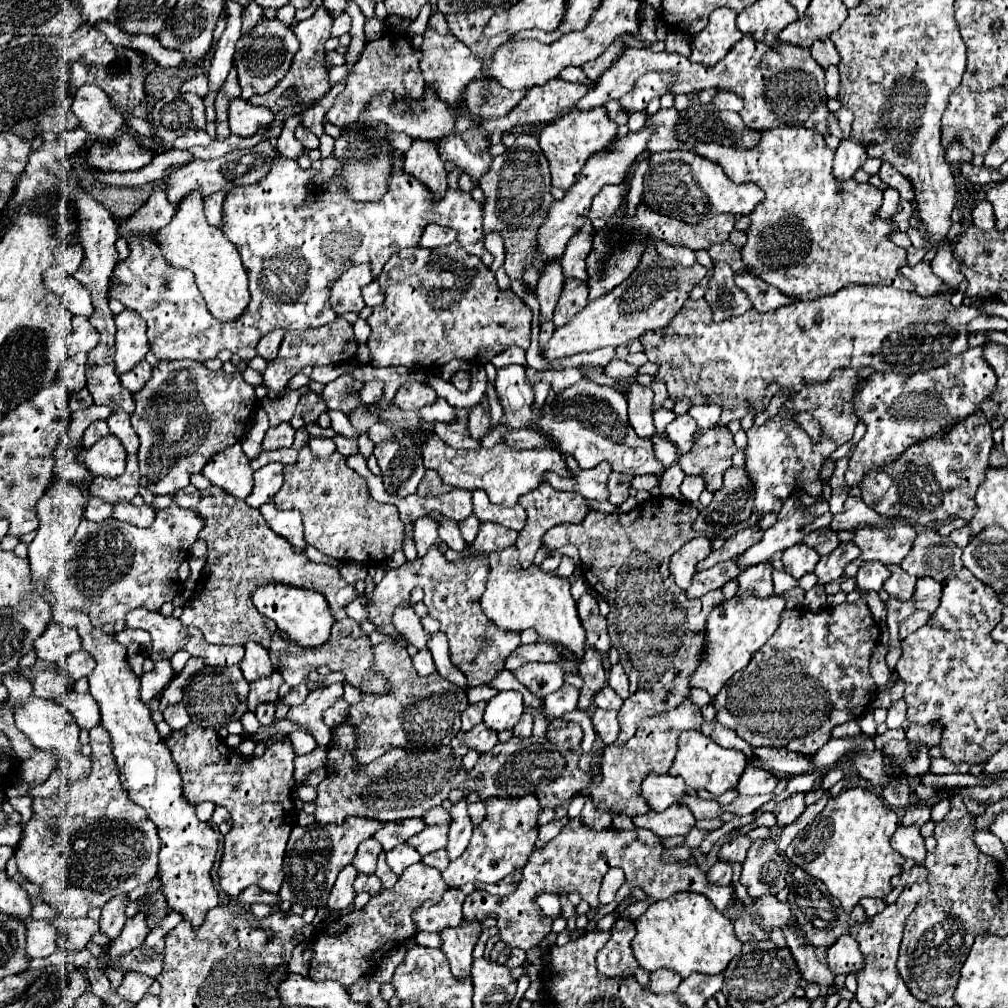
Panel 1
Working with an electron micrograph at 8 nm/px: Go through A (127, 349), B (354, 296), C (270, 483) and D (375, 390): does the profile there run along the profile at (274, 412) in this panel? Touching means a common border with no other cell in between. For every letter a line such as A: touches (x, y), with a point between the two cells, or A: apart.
A: apart
B: apart
C: apart
D: apart

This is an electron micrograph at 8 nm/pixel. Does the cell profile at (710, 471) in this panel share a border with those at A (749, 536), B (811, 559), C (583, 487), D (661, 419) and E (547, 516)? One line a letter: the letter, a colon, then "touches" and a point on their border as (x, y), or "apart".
A: apart
B: apart
C: apart
D: apart
E: apart

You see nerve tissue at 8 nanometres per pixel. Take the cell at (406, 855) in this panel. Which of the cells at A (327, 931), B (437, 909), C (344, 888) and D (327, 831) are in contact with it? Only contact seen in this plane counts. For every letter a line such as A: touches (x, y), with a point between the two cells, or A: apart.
A: touches (408, 866)
B: apart
C: apart
D: apart

